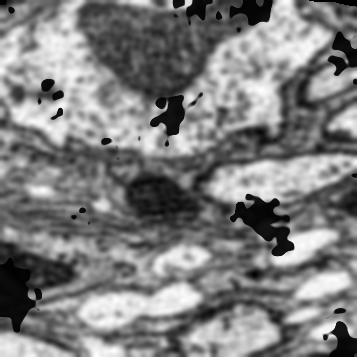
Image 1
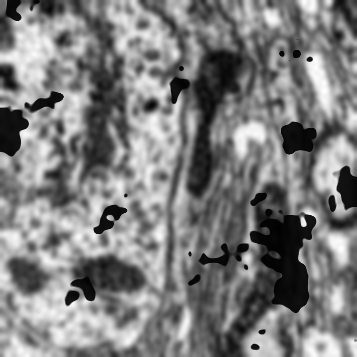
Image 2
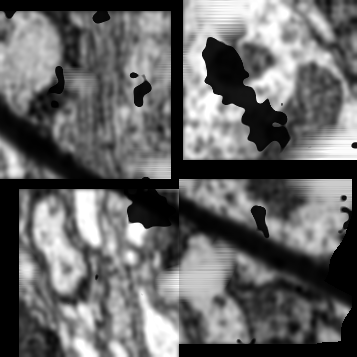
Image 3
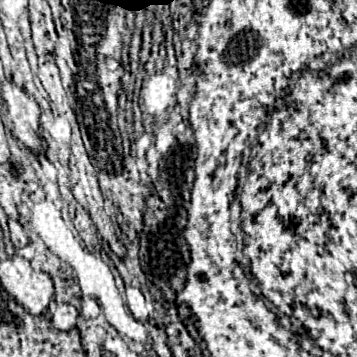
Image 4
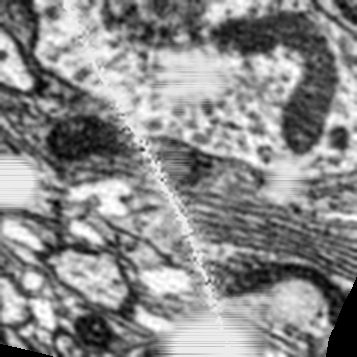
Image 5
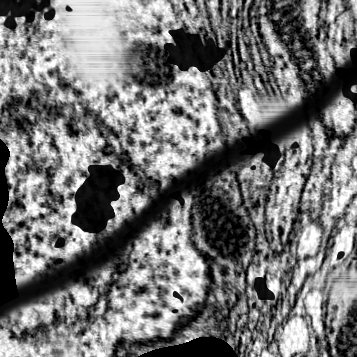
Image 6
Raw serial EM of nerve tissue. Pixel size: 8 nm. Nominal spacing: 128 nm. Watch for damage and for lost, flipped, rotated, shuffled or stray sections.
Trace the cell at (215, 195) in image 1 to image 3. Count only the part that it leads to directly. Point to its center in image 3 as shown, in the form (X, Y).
(223, 325)

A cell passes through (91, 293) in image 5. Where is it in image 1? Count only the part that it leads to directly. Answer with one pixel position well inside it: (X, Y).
(231, 333)

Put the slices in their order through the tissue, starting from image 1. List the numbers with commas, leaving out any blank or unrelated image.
1, 3, 5, 2, 6, 4

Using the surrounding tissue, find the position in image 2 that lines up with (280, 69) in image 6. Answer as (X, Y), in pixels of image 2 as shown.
(242, 288)

